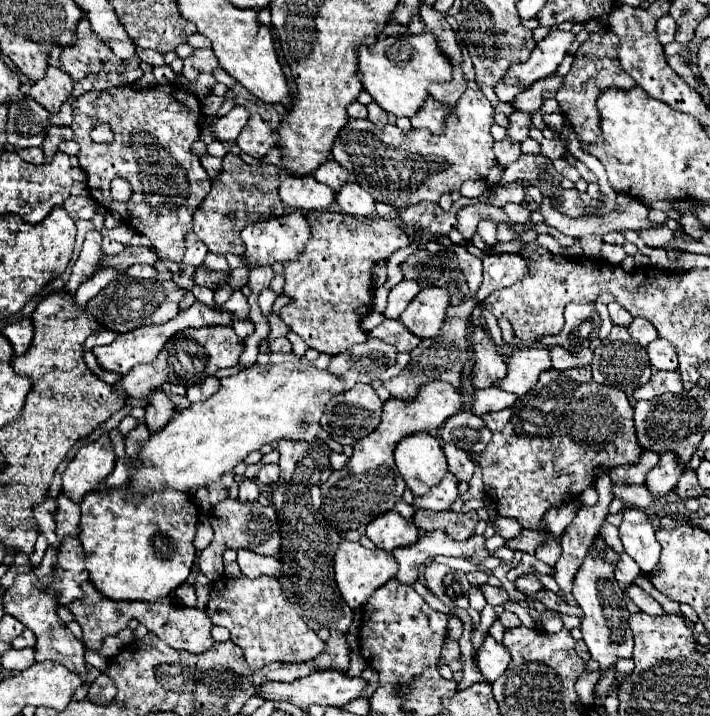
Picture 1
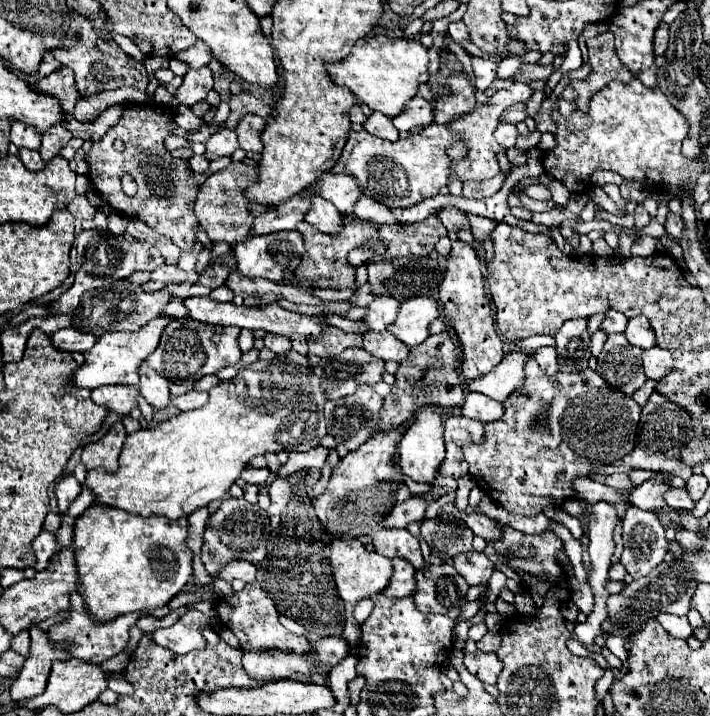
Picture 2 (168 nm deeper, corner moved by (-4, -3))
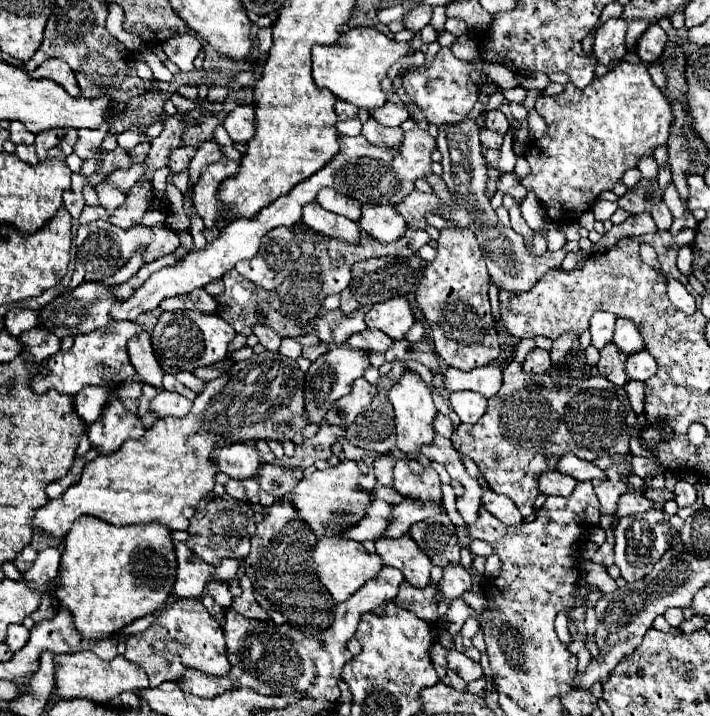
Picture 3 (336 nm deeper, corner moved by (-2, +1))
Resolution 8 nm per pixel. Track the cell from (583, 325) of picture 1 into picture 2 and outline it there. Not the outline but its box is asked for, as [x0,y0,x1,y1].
[556,319,590,373]

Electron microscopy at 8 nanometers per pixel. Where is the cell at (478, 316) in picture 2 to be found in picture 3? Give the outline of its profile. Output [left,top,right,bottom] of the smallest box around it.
[416,229,500,371]

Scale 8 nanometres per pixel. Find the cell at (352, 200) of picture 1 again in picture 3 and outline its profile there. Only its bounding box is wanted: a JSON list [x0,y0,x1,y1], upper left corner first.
[360,203,406,243]

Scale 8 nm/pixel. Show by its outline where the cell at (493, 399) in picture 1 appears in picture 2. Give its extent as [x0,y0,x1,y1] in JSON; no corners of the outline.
[460,393,502,423]

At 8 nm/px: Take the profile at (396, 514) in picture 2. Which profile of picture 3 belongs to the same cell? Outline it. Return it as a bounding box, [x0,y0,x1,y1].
[344,499,394,541]

